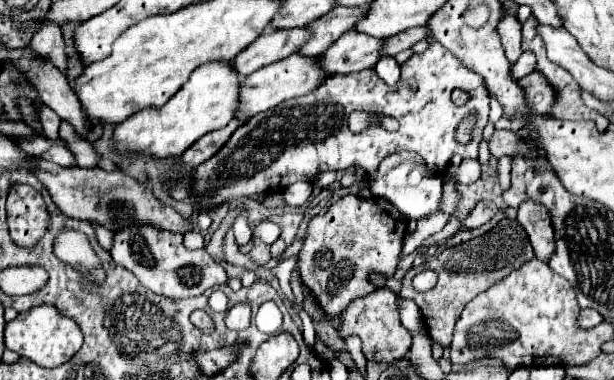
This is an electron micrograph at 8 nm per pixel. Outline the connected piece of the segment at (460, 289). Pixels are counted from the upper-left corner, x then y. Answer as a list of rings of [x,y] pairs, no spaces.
[[[504,217],[492,231],[484,233],[482,237],[474,237],[456,247],[448,247],[438,257],[428,259],[424,265],[416,267],[416,273],[420,273],[424,269],[432,269],[438,273],[438,283],[434,289],[426,291],[426,293],[414,291],[412,277],[416,273],[408,273],[404,277],[404,287],[402,287],[400,295],[416,301],[416,305],[420,307],[420,311],[424,315],[428,335],[434,341],[438,341],[442,347],[448,347],[452,343],[452,329],[454,329],[462,309],[466,307],[466,303],[470,303],[478,293],[482,293],[488,287],[492,287],[494,283],[498,283],[498,279],[504,279],[506,275],[510,275],[510,271],[516,271],[522,263],[530,261],[530,257],[534,257],[534,251],[530,247],[526,231],[522,229],[522,225],[516,219]]]

